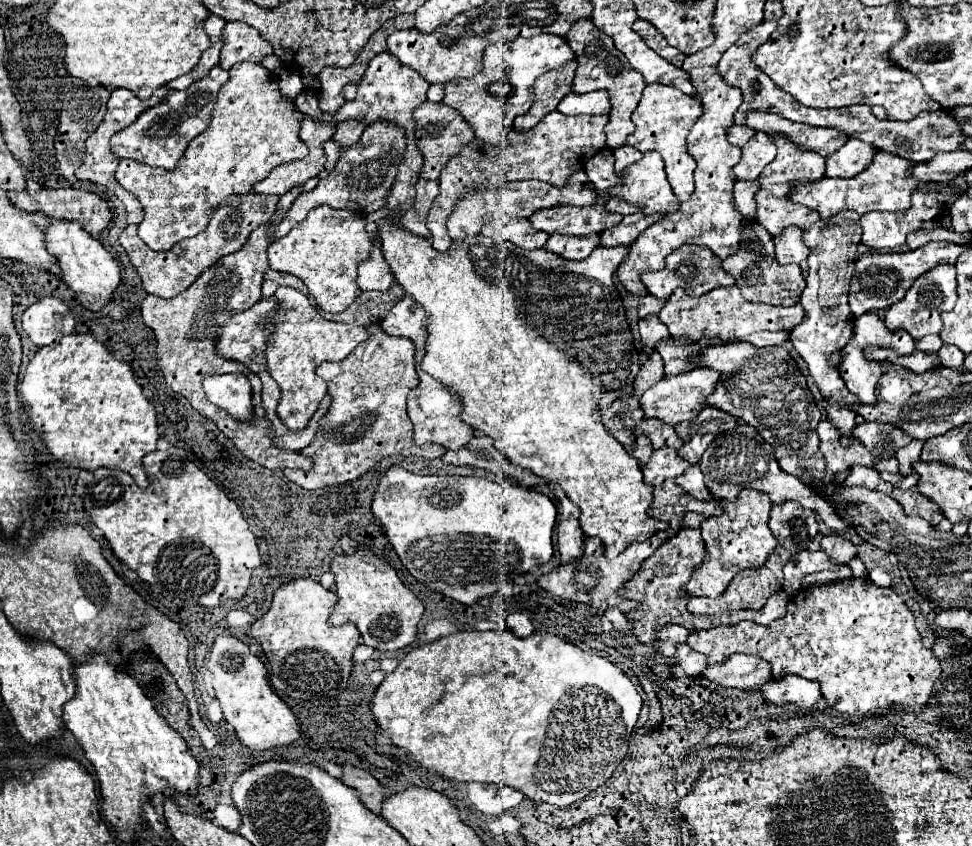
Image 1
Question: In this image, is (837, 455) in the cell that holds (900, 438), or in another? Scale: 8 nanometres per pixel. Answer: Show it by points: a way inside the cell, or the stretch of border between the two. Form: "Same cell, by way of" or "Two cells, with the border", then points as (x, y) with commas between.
Two cells, with the border (860, 443), (863, 444), (863, 446), (867, 448), (867, 450), (871, 452), (871, 454), (874, 457), (895, 457)

